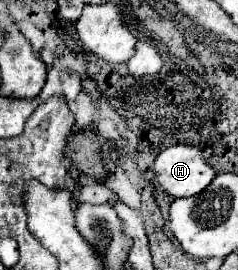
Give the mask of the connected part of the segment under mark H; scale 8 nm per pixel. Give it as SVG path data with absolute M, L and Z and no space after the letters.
M187 144L163 150L153 162L153 172L157 184L173 198L203 192L217 174L215 168L207 164L201 150Z

